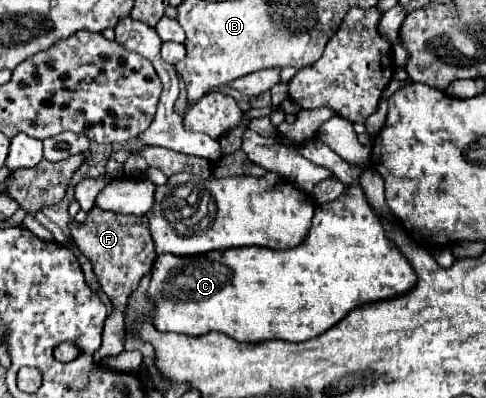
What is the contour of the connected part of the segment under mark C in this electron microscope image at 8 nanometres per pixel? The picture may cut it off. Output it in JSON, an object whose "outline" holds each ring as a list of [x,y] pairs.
{"outline":[[[313,139],[309,143],[303,143],[299,147],[301,155],[317,165],[327,167],[329,171],[333,171],[333,175],[343,183],[345,191],[331,203],[327,205],[319,205],[315,209],[315,217],[313,217],[313,225],[309,229],[309,235],[305,239],[305,243],[301,243],[301,247],[293,247],[293,249],[285,249],[285,251],[273,251],[273,249],[263,249],[263,247],[237,247],[237,249],[225,249],[225,251],[209,251],[205,255],[195,255],[195,257],[187,257],[187,259],[179,259],[175,255],[161,255],[155,259],[153,263],[153,277],[151,277],[151,287],[149,287],[149,297],[153,299],[153,305],[157,307],[155,311],[155,329],[157,331],[171,331],[171,333],[183,333],[183,335],[205,335],[207,331],[221,331],[227,333],[229,337],[233,337],[235,341],[267,341],[267,339],[283,339],[283,341],[307,341],[313,339],[325,331],[329,331],[333,325],[337,325],[351,309],[357,309],[359,305],[369,305],[369,303],[377,303],[377,301],[387,301],[387,299],[395,299],[401,297],[405,293],[409,293],[415,285],[417,285],[417,273],[411,267],[409,259],[403,255],[403,251],[395,245],[395,241],[391,241],[379,221],[379,217],[373,213],[373,209],[369,207],[365,193],[359,185],[359,179],[365,171],[365,165],[351,165],[349,161],[341,159],[337,153],[333,153],[325,143],[321,143],[319,139]]]}

